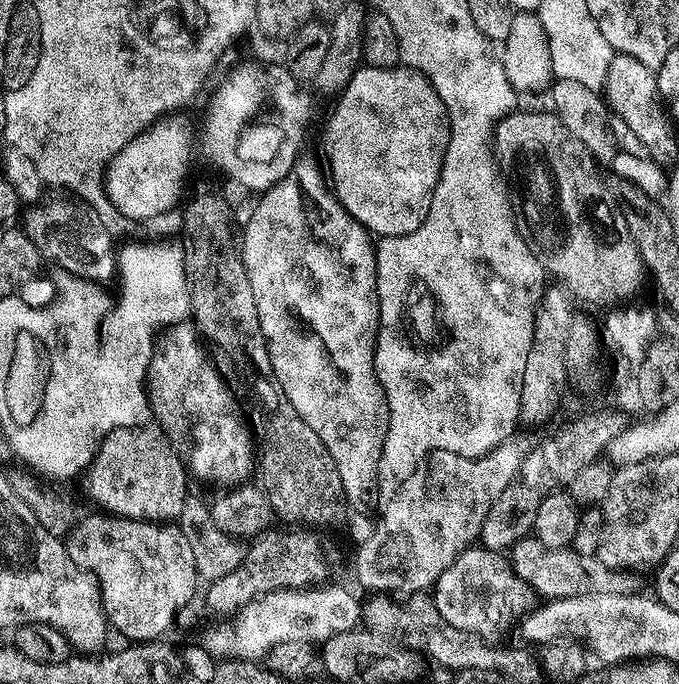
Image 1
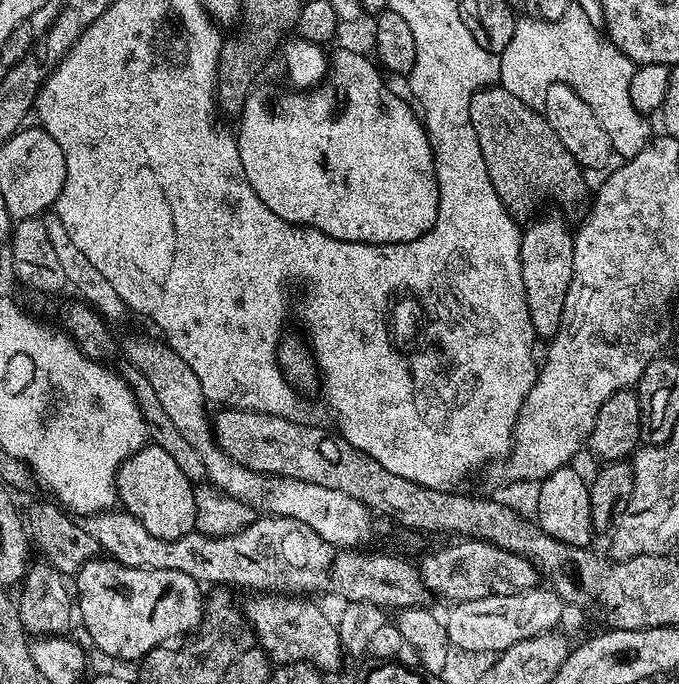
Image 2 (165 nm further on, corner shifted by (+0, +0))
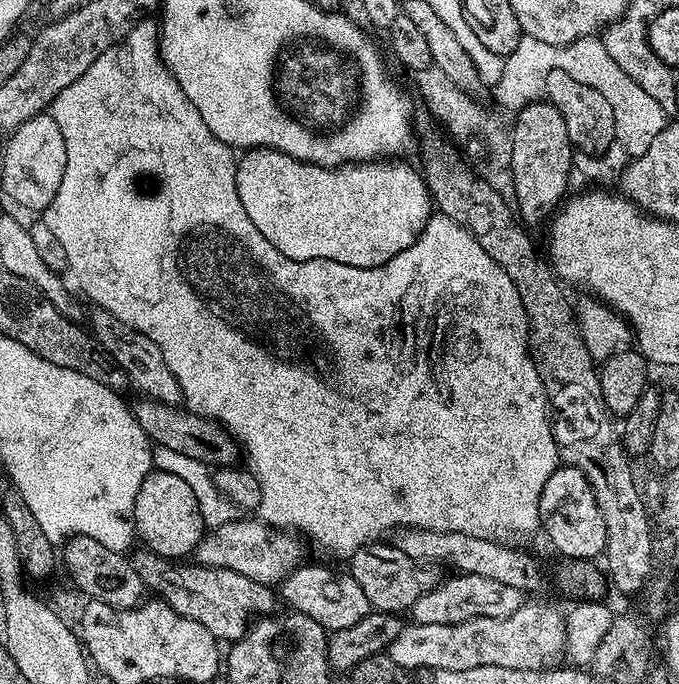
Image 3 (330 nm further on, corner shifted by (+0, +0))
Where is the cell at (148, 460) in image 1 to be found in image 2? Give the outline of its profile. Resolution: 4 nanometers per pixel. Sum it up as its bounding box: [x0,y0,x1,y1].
[116,442,198,540]

